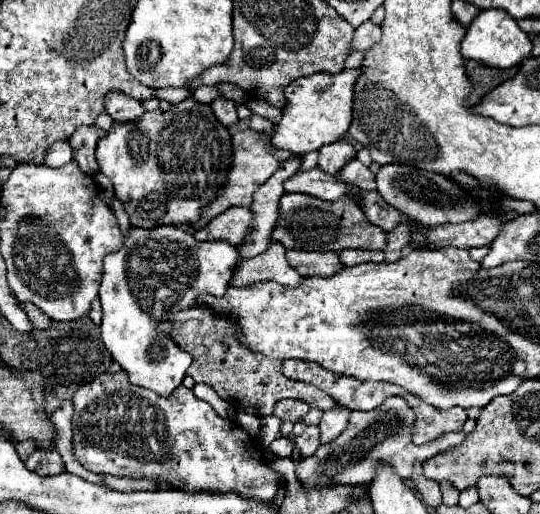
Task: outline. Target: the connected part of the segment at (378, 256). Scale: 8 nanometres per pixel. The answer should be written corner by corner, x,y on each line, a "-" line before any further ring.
341,250
339,258
341,264
345,266
357,266
363,262
383,262
385,252
383,250

